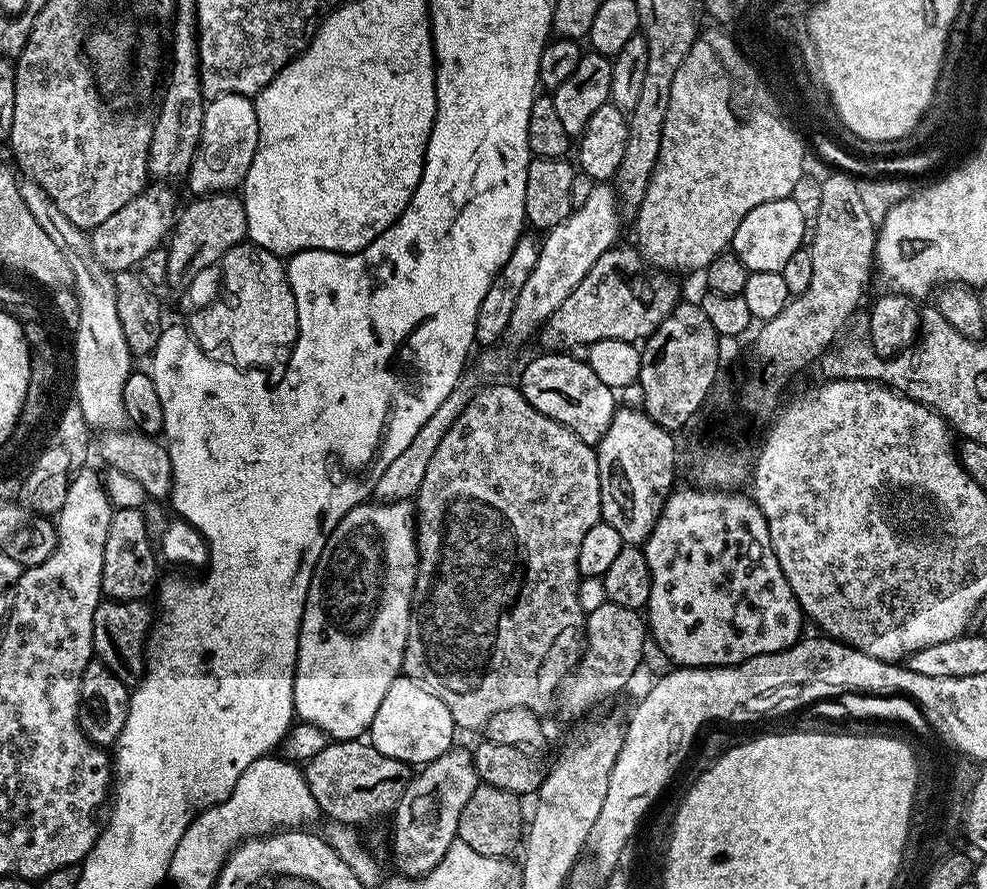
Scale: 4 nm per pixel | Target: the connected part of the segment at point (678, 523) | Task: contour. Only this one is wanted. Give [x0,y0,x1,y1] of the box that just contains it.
[642,487,806,668]

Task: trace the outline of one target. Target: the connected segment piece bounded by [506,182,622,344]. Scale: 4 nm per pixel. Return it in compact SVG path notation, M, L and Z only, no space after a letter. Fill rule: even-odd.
M597 183L590 190L586 202L575 205L562 224L547 229L540 245L538 262L534 262L534 271L522 286L518 302L514 305L514 314L510 314L510 326L506 333L507 343L522 344L549 320L566 302L566 298L590 274L590 266L602 258L608 249L617 243L616 234L622 225L620 209L616 202L616 189L611 183Z

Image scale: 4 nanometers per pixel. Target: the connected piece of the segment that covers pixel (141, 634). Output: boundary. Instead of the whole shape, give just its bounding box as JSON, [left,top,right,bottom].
[92,599,154,686]

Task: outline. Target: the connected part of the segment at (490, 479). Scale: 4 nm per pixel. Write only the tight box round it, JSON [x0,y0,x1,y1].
[402,382,602,730]

